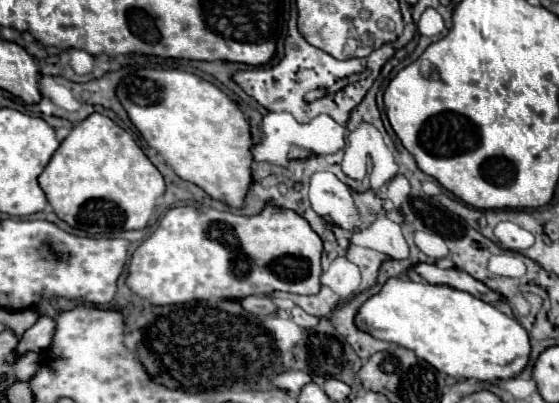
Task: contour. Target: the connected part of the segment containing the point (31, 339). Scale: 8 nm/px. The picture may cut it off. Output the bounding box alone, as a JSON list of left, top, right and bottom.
[16,315,54,353]

